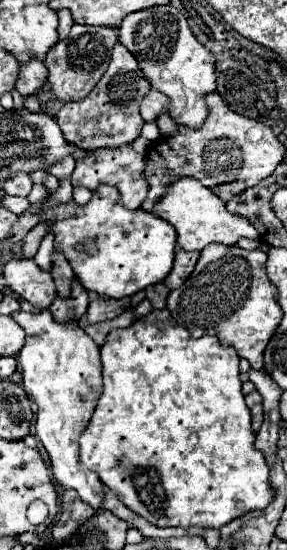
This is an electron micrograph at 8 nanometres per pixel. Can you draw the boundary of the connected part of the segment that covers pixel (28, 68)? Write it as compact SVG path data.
M30 57L26 63L20 63L20 75L16 81L16 89L20 91L20 95L32 95L42 87L42 83L46 81L46 75L48 71L44 63L36 57Z

